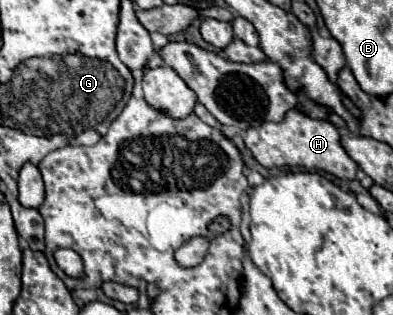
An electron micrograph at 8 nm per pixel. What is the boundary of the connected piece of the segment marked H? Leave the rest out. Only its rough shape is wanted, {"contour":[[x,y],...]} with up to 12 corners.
{"contour":[[291,109],[245,133],[263,167],[355,179],[335,125]]}

